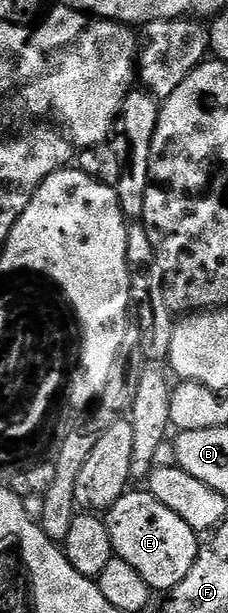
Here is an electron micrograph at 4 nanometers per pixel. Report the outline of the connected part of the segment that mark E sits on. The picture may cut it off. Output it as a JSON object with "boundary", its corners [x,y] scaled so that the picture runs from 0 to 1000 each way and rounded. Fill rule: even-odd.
{"boundary":[[[561,803],[539,812],[509,816],[491,830],[461,834],[456,850],[474,861],[474,874],[491,874],[491,894],[526,914],[579,920],[579,927],[596,927],[596,933],[632,940],[662,964],[741,966],[772,959],[772,953],[789,953],[789,946],[807,946],[807,940],[825,940],[825,933],[842,933],[842,920],[860,920],[868,912],[873,873],[825,855],[807,855],[807,848],[789,848],[789,842],[754,835],[754,829],[719,829],[719,822],[702,822],[702,816],[684,816],[671,806],[588,804]]]}

